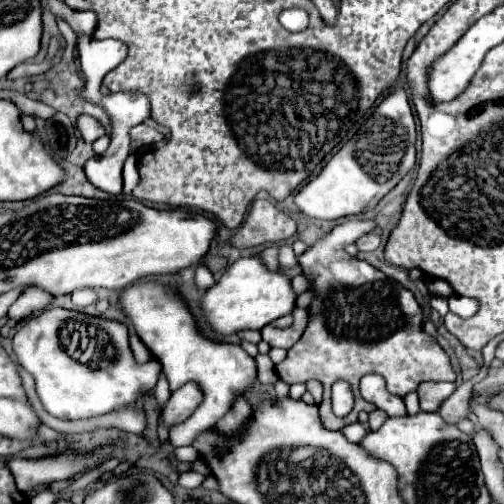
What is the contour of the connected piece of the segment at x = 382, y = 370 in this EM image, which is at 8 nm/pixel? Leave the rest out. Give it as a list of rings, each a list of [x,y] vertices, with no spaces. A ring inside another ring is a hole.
[[[327,236],[317,240],[311,248],[307,248],[299,256],[299,264],[303,266],[303,274],[311,280],[309,290],[313,292],[313,300],[307,308],[309,324],[307,324],[303,336],[299,338],[299,342],[289,348],[287,358],[277,366],[277,374],[287,384],[295,384],[301,380],[311,380],[311,378],[315,378],[323,384],[323,402],[319,404],[319,418],[327,430],[339,430],[345,424],[357,422],[357,414],[361,410],[365,410],[365,412],[373,410],[373,404],[363,400],[359,394],[359,380],[361,380],[361,376],[365,376],[369,372],[381,374],[387,382],[387,390],[397,396],[405,396],[407,392],[413,392],[417,388],[417,384],[423,380],[455,382],[455,372],[451,368],[449,356],[421,328],[423,312],[421,312],[413,292],[403,288],[399,282],[387,278],[383,272],[379,272],[371,264],[349,256],[343,246],[329,244]],[[335,380],[347,380],[355,394],[355,406],[353,406],[351,414],[347,414],[345,418],[337,418],[331,412],[329,396],[331,396],[331,384]]]

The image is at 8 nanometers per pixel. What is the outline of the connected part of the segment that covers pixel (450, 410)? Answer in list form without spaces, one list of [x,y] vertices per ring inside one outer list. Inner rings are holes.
[[[483,366],[480,368],[480,372],[473,379],[463,382],[447,400],[441,402],[439,406],[439,414],[443,416],[445,422],[449,424],[457,424],[461,418],[467,416],[467,408],[469,408],[469,396],[471,396],[471,390],[473,390],[474,385],[480,382],[487,376],[488,368]]]

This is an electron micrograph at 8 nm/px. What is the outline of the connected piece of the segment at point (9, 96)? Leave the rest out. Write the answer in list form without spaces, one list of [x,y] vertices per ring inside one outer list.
[[[5,90],[3,98],[15,102],[23,114],[29,114],[29,116],[35,116],[35,118],[49,120],[55,114],[55,110],[51,106],[47,106],[43,102],[37,102],[37,100],[31,100],[31,98],[27,98],[25,94],[19,94],[19,92],[7,92]]]

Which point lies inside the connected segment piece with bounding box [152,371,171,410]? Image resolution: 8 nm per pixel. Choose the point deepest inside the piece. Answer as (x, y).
(161, 393)

